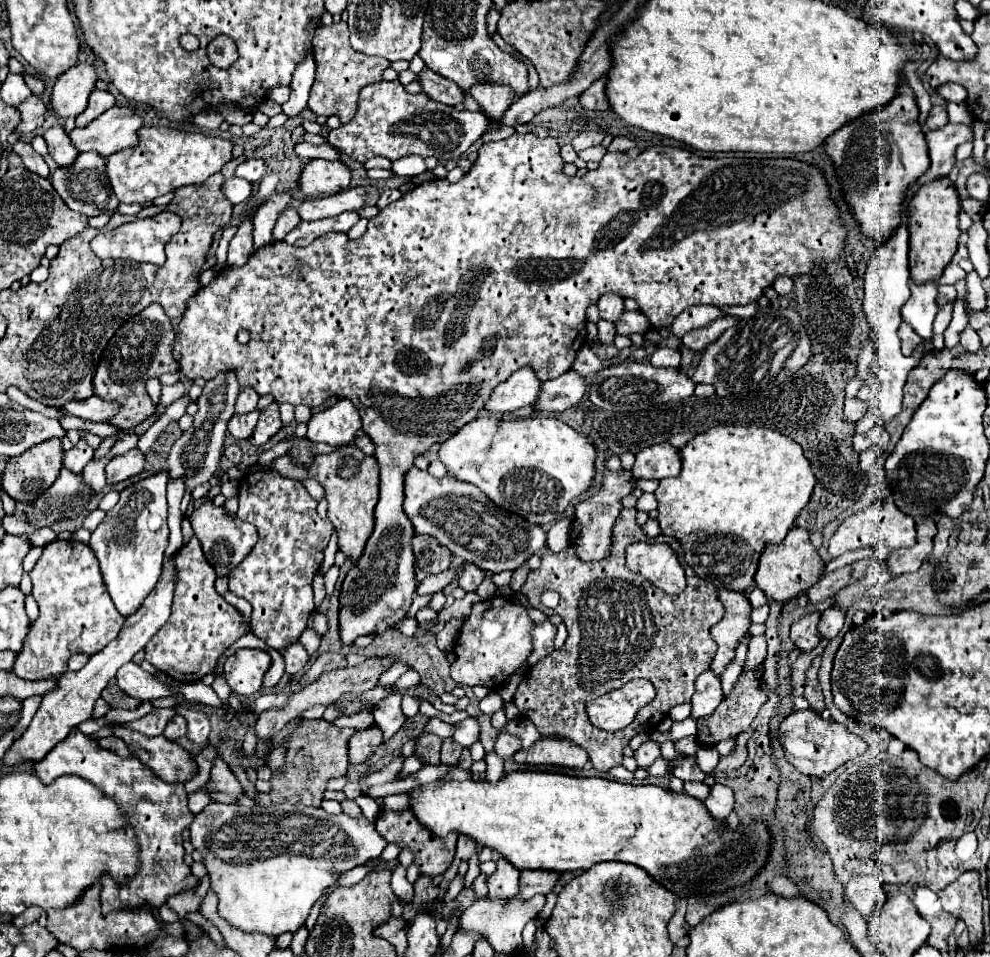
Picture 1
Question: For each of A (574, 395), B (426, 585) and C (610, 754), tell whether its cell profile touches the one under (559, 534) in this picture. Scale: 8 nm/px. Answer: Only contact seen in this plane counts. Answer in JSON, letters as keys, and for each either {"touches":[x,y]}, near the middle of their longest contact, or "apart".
{"A":"apart","B":"apart","C":{"touches":[559,550]}}

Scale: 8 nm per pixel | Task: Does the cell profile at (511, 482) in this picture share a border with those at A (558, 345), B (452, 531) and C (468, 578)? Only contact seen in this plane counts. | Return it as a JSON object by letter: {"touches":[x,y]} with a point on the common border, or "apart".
{"A":{"touches":[460,427]},"B":{"touches":[493,501]},"C":"apart"}

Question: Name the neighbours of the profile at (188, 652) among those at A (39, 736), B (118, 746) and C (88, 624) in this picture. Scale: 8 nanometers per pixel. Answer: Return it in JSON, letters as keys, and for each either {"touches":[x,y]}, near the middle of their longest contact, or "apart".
{"A":{"touches":[171,604]},"B":"apart","C":"apart"}

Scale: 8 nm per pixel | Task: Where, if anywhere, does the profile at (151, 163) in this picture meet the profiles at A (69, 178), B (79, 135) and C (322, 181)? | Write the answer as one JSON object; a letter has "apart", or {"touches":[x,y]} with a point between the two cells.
{"A":{"touches":[109,182]},"B":{"touches":[129,146]},"C":"apart"}

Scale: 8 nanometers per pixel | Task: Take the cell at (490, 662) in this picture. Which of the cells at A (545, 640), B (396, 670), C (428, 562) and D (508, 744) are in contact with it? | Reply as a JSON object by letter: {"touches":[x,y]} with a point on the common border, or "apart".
{"A":{"touches":[531,642]},"B":"apart","C":"apart","D":"apart"}

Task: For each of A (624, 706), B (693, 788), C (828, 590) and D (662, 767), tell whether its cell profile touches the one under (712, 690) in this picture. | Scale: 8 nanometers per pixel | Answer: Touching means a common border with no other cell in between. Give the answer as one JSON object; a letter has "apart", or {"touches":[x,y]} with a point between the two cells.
{"A":"apart","B":"apart","C":"apart","D":"apart"}

